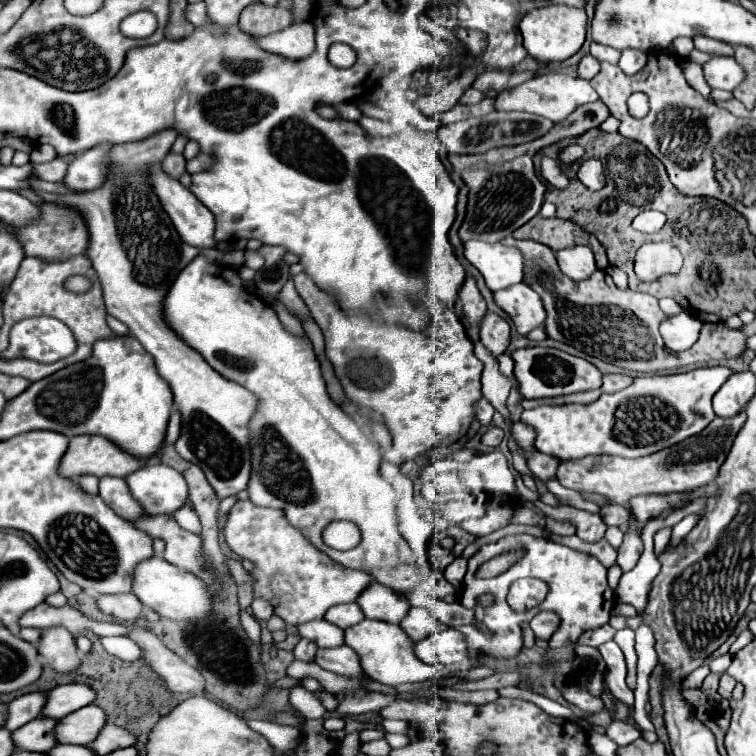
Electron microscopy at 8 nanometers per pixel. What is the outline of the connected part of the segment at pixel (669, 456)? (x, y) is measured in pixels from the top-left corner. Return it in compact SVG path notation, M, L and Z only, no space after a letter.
M745 412L737 414L735 418L715 418L701 434L691 436L689 440L683 440L681 444L675 444L673 448L665 448L661 452L653 452L653 454L641 456L641 458L585 456L581 460L559 460L555 478L565 488L607 496L611 502L621 504L623 508L629 510L629 514L631 514L629 530L617 552L617 564L623 570L631 570L631 568L635 568L635 564L643 552L643 542L635 528L637 518L633 514L633 508L629 506L629 500L639 494L671 494L671 492L683 492L683 490L707 486L709 482L715 480L721 464L727 458L727 452L729 452L733 440L743 424L745 424Z

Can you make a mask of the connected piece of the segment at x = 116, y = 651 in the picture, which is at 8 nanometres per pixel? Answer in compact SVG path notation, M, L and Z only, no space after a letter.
M103 636L101 644L109 654L113 654L121 660L139 660L141 658L139 646L133 640L129 640L127 636L113 636L113 638Z

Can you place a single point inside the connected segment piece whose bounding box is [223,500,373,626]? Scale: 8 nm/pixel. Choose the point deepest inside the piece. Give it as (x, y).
(300, 582)

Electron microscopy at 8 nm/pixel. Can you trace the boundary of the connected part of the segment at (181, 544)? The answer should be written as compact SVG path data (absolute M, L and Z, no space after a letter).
M139 516L135 528L147 532L151 538L161 538L165 542L165 560L201 576L203 572L203 550L201 538L193 532L183 530L173 516Z

